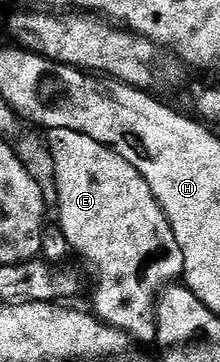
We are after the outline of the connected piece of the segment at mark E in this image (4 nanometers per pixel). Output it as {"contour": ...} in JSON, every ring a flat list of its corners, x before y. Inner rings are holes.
{"contour":[[54,128,47,133,46,145,50,154,53,156,54,185,56,184,56,208,60,211,60,232,64,235,65,242,68,243,82,259,89,260,89,262,92,263,93,270,96,271,95,315,99,316,105,324,111,325,112,328,119,328,120,331,128,333,133,341,141,340,142,343,151,345,156,338,156,305,158,303,158,297,165,288,175,285,184,275,182,250,178,246,178,238,174,238,174,230,170,226,170,222,166,218,162,206,154,198,154,194,150,190,146,178,142,178,142,174,138,174,138,170,134,170,134,166,130,166,130,162,126,162,126,158,119,156,113,148,107,148,104,144,94,142,94,138,90,138,86,134,75,132,74,130]]}

